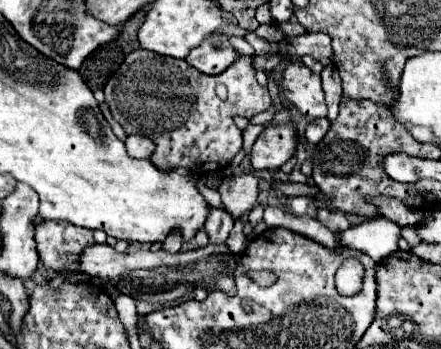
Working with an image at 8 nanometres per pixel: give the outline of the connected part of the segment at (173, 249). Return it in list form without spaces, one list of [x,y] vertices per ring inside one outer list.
[[[174,229],[166,239],[164,239],[164,245],[162,245],[166,251],[170,253],[178,253],[182,249],[182,233],[178,229]]]

